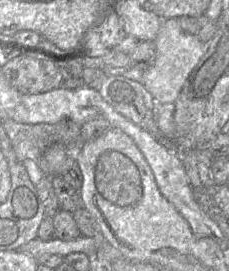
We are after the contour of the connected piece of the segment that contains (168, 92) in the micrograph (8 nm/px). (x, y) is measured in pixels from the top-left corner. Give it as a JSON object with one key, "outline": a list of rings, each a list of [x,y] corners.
{"outline":[[[179,18],[163,20],[157,37],[155,62],[143,74],[143,85],[157,103],[173,106],[186,79],[208,50],[208,43],[184,32]]]}

